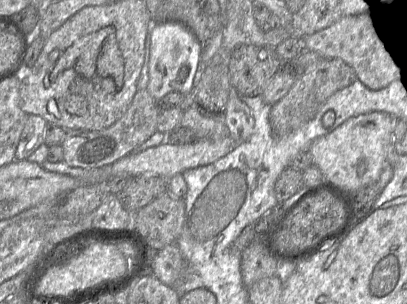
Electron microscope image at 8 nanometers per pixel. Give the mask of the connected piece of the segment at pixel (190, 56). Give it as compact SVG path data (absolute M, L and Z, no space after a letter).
M180 22L154 23L151 26L149 63L149 94L159 101L167 94L177 91L183 95L193 89L193 81L201 61L202 45L194 34Z

